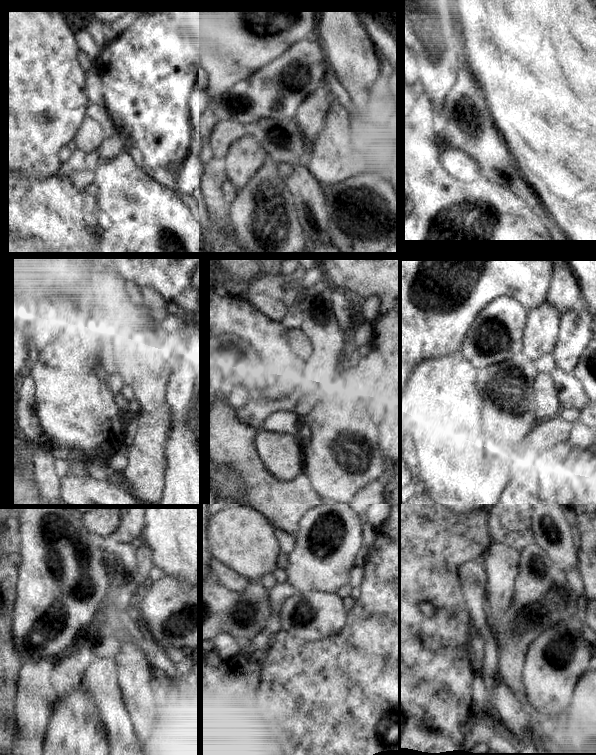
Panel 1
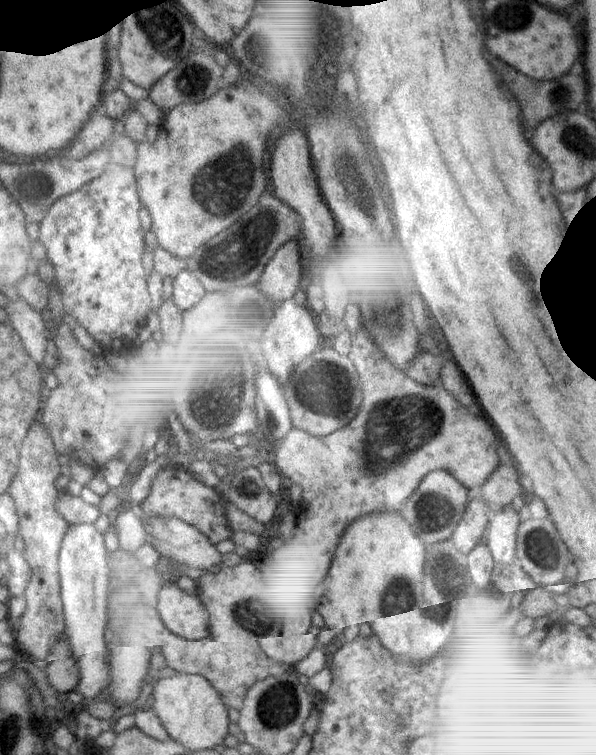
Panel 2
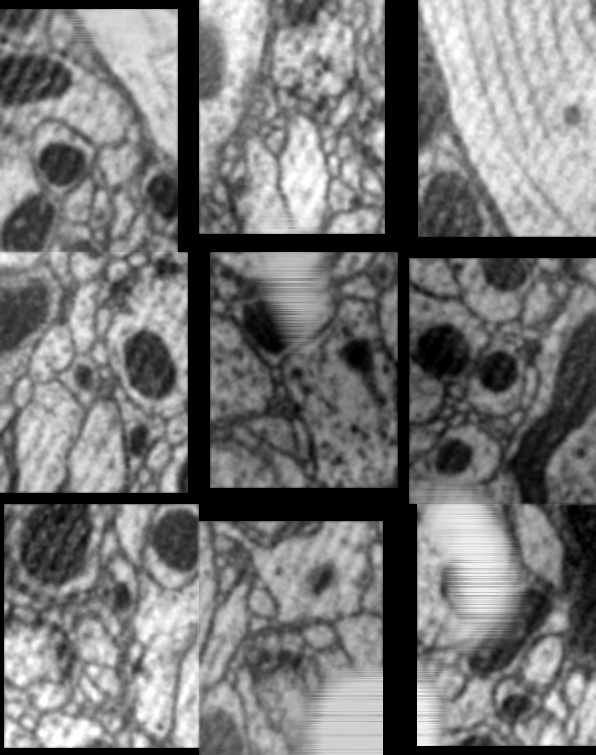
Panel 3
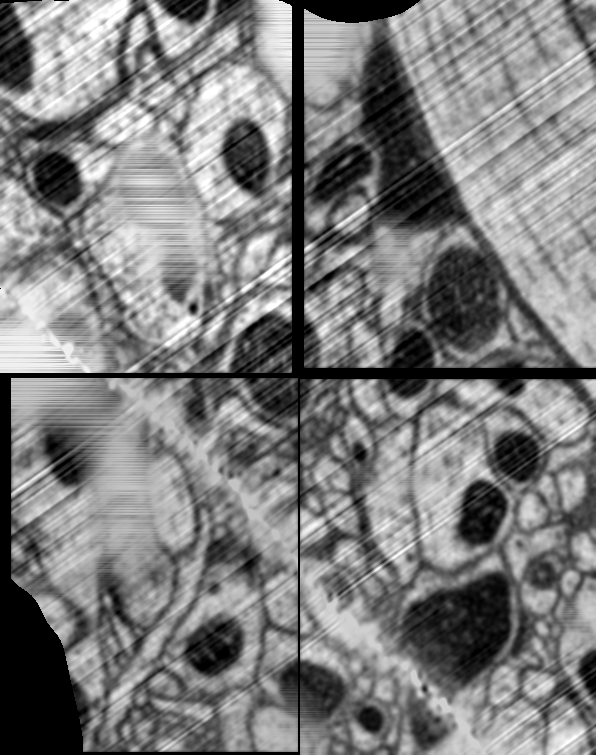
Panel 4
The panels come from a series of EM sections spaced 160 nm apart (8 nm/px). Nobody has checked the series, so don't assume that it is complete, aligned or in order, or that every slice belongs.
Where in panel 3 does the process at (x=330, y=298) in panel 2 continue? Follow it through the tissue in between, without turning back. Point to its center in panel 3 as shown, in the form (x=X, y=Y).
(x=588, y=716)

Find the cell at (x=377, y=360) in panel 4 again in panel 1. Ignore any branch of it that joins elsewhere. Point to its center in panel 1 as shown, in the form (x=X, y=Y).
(x=334, y=159)

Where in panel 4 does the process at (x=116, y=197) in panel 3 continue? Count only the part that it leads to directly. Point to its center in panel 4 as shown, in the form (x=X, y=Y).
(x=587, y=557)

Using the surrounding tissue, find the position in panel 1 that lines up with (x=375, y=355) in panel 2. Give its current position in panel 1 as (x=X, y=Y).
(x=438, y=158)

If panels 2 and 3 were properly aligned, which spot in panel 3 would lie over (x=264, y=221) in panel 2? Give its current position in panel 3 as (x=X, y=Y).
(x=515, y=618)

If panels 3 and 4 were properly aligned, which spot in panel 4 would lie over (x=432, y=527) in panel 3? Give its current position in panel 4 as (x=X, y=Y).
(x=214, y=106)

